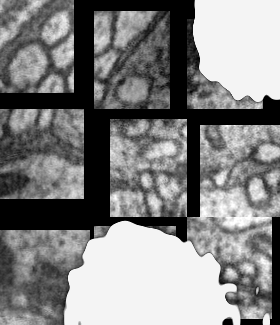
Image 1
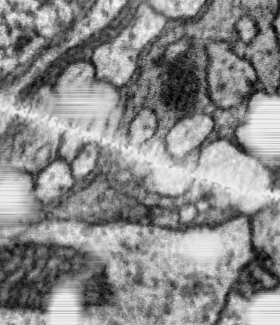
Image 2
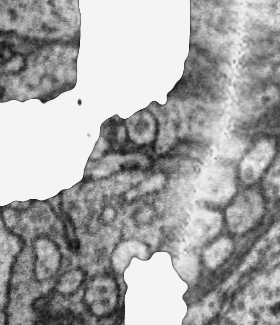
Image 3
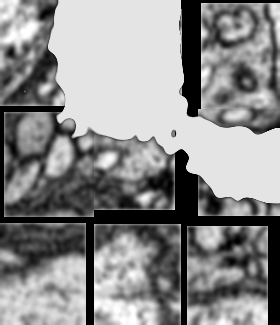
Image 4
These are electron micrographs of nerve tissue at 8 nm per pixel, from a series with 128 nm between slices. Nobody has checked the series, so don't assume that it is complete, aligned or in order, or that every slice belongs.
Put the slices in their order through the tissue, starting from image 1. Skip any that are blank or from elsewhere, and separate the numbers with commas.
1, 3, 4, 2

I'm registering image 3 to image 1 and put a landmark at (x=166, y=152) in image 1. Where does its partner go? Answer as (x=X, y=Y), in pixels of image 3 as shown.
(x=129, y=195)

